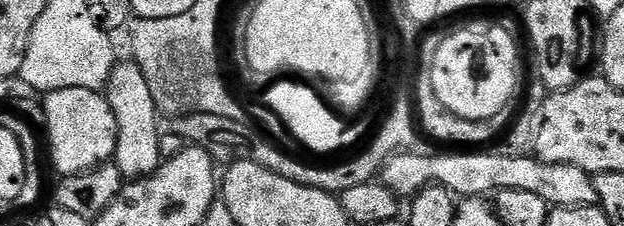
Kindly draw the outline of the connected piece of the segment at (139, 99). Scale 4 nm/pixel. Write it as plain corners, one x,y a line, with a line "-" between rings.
133,62
116,63
111,79
105,85
105,95
113,110
113,118
117,118
117,150
113,157
117,170
121,170
124,181
127,182
153,174
164,161
159,141
161,117
155,109
153,94
149,94
145,74
141,74
141,70

